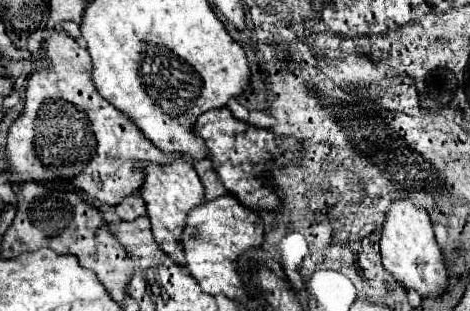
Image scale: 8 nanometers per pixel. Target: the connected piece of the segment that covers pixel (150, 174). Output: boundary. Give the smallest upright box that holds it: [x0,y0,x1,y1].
[140,160,204,268]

